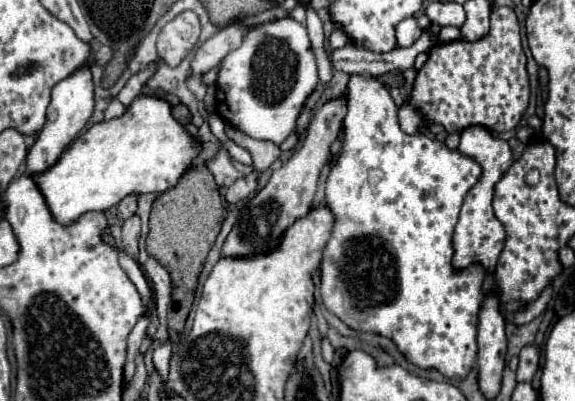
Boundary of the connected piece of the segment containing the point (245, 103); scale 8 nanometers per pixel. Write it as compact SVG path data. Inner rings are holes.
M291 16L279 18L261 26L255 26L243 40L243 44L223 58L223 68L217 78L217 110L243 134L257 140L271 140L281 144L293 130L295 120L307 100L307 96L315 90L317 84L317 66L315 56L311 52L307 28L295 22Z

